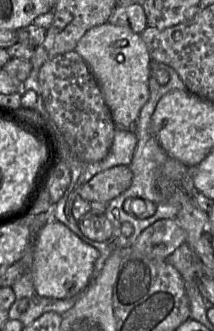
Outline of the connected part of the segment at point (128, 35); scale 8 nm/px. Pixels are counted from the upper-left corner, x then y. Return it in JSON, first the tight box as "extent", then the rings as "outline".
{"extent":[75,22,152,133],"outline":[[[106,22],[89,29],[77,43],[75,51],[88,64],[97,80],[116,128],[135,133],[141,109],[150,96],[149,78],[152,59],[141,34],[127,27]]]}

